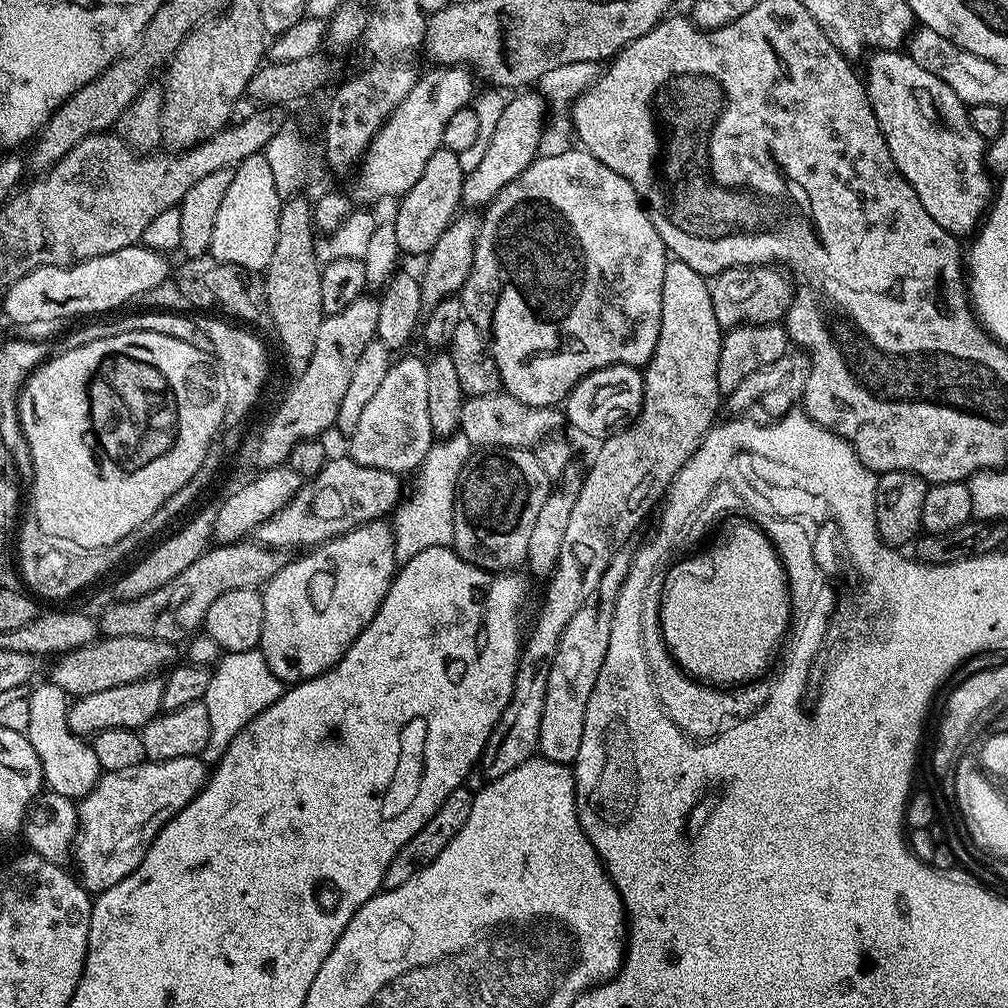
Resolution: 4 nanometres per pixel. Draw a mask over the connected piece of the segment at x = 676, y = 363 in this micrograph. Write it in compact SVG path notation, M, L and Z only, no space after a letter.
M672 258L672 268L666 268L666 274L662 274L662 326L658 334L658 346L654 346L654 354L652 359L648 361L646 367L643 369L642 375L644 377L644 406L640 409L640 415L636 417L636 421L629 424L627 428L617 432L614 436L609 436L607 440L599 445L600 453L592 460L592 469L584 476L584 481L578 484L578 491L576 493L576 501L574 502L574 510L570 510L570 523L566 525L566 534L562 538L562 554L560 555L560 563L555 572L552 573L550 579L547 581L548 593L544 596L544 601L540 604L540 613L536 616L536 625L532 628L532 633L528 636L528 641L522 644L516 658L516 677L514 678L514 686L512 693L509 696L508 705L498 718L498 722L492 727L492 733L488 739L488 744L482 751L482 760L484 758L484 772L485 777L495 778L506 774L510 770L517 768L522 762L531 757L538 748L540 743L540 727L542 726L542 706L546 698L546 682L550 678L550 666L554 662L554 654L558 654L558 642L562 638L562 630L566 630L566 622L570 622L570 618L574 618L574 614L578 614L578 610L582 610L582 606L591 596L595 596L596 587L598 586L598 578L602 578L602 570L606 570L606 566L612 564L612 559L616 552L621 551L625 547L624 543L631 538L636 532L636 527L644 520L644 515L651 510L656 504L656 499L663 497L665 493L672 487L672 480L682 470L682 466L686 466L686 462L694 454L694 450L698 450L700 443L704 441L705 434L714 427L716 418L716 407L721 407L722 393L718 390L718 354L720 353L720 341L722 339L722 329L719 322L714 318L714 306L712 305L712 289L709 281L698 270L693 270L691 266L686 266L686 262Z

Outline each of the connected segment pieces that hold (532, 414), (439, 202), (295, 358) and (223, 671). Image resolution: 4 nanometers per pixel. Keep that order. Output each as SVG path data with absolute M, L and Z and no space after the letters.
M501 390L485 396L467 397L460 415L460 432L468 441L480 450L494 448L535 449L536 445L556 434L560 423L564 424L565 413L559 407L539 408L518 402L518 398Z
M442 146L434 154L430 154L430 162L426 162L422 178L418 178L418 182L414 182L414 186L410 186L410 190L398 200L400 209L396 212L394 225L397 232L397 246L401 253L409 252L410 255L419 258L428 255L453 217L457 215L456 207L461 207L465 175L457 153Z
M288 198L283 201L278 218L278 238L274 242L274 254L263 273L264 297L268 300L270 324L280 335L284 356L298 374L306 370L314 354L314 342L318 342L318 330L326 319L322 310L321 263L316 263L313 251L312 220L310 208L304 198Z
M257 649L223 653L219 663L213 667L202 701L210 719L210 742L201 752L201 760L207 764L219 763L237 734L268 709L283 692L283 683L269 670L264 656Z

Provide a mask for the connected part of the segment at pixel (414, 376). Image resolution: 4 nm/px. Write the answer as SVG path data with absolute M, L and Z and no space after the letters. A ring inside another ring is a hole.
M416 356L397 359L393 363L374 398L366 402L366 410L362 410L362 418L358 418L358 426L347 441L346 452L353 462L376 460L372 467L374 470L390 470L397 474L403 473L403 468L415 473L423 464L434 443L430 414L426 410L426 370L425 361ZM356 444L360 444L360 448L368 448L368 452L356 452Z

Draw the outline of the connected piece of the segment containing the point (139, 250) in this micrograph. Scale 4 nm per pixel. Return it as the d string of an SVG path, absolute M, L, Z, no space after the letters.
M133 246L67 266L35 268L7 285L4 312L16 324L44 324L47 320L64 320L67 316L88 318L93 314L108 314L111 308L120 308L127 300L158 287L167 276L169 279L170 268L168 272L164 260L167 259L163 255L146 247Z

